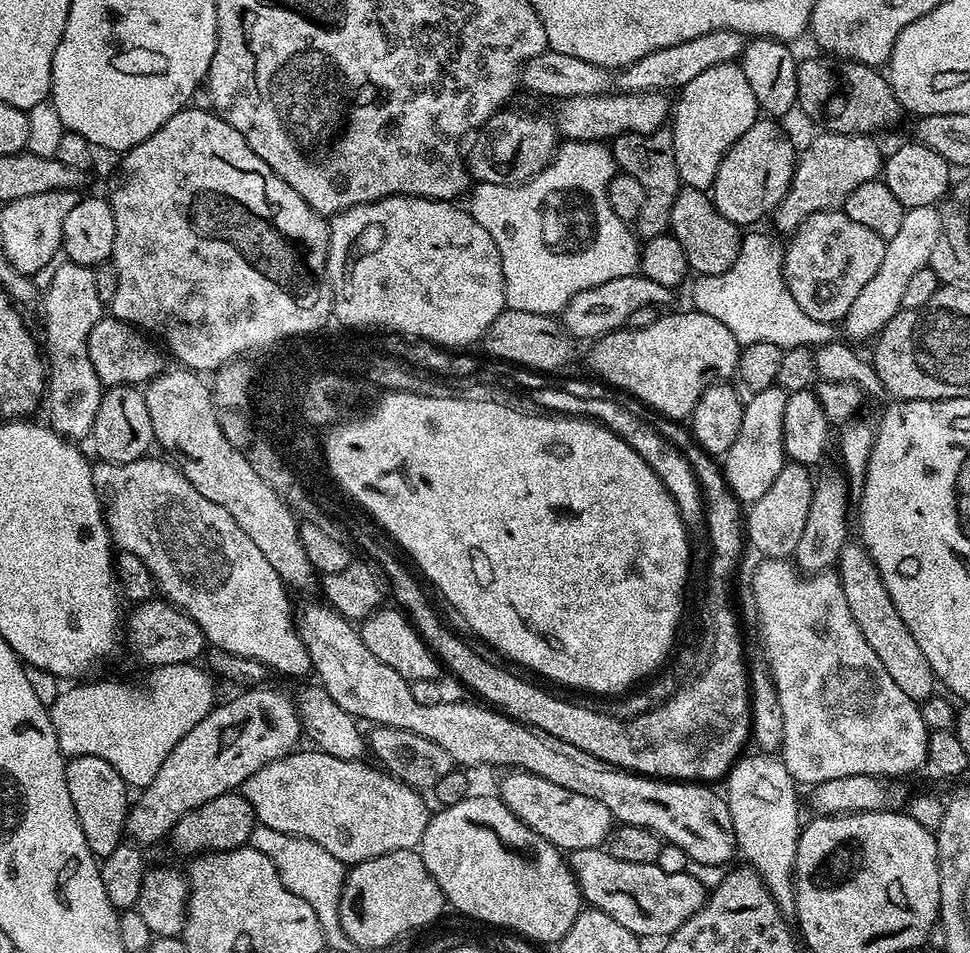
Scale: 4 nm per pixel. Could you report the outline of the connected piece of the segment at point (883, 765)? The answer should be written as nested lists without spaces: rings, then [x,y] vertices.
[[[764,558],[759,561],[756,573],[752,576],[752,600],[756,603],[756,620],[760,623],[760,640],[764,643],[764,656],[768,673],[772,676],[774,686],[778,690],[778,700],[782,702],[782,722],[786,722],[782,759],[786,770],[792,775],[797,785],[815,786],[822,782],[830,782],[830,778],[850,778],[850,774],[866,774],[885,778],[908,778],[911,772],[923,769],[928,762],[929,729],[920,713],[920,704],[906,698],[903,692],[890,678],[886,666],[874,654],[870,642],[866,642],[866,634],[858,630],[858,622],[854,622],[854,614],[850,614],[850,606],[846,602],[846,593],[842,590],[842,582],[835,571],[801,574],[788,558]]]

